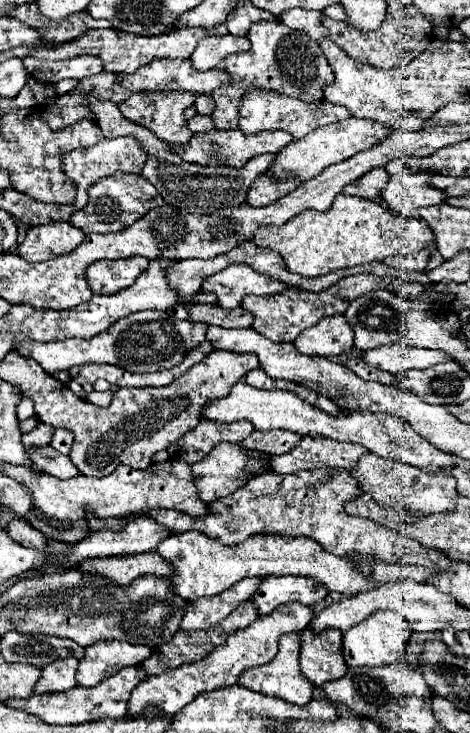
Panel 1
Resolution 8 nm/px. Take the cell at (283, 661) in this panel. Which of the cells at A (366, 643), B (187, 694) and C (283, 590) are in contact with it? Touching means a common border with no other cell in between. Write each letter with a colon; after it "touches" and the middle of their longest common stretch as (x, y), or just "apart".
A: apart
B: touches (271, 659)
C: apart

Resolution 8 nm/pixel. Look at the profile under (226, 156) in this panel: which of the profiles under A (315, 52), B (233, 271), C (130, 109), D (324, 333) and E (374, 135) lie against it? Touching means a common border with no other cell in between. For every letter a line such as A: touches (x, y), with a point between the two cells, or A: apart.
A: touches (224, 129)
B: apart
C: touches (181, 143)
D: apart
E: touches (283, 147)

